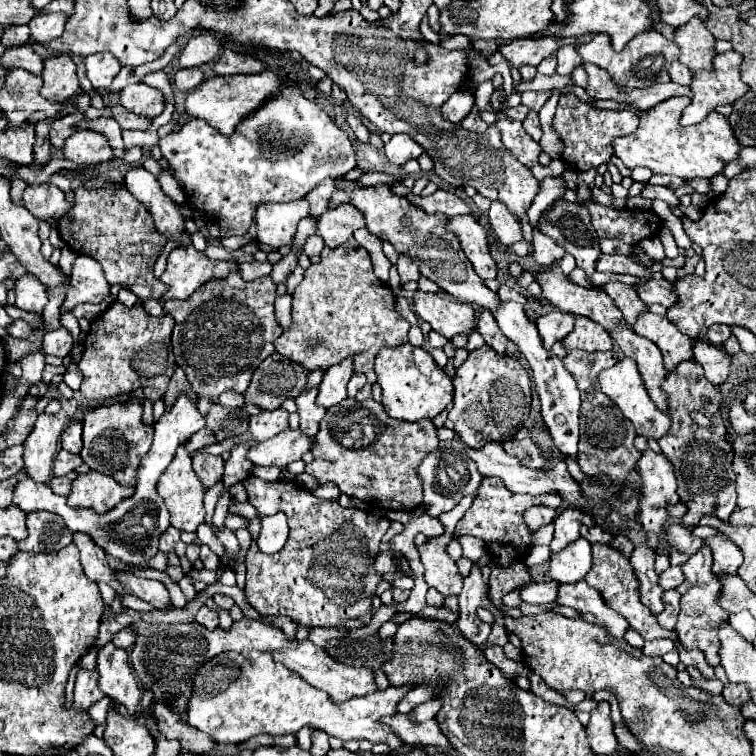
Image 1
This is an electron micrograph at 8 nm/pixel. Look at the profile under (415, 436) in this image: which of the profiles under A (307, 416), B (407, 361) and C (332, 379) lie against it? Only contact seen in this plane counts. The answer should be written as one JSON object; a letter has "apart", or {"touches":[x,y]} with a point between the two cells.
{"A":{"touches":[319,424]},"B":{"touches":[401,419]},"C":{"touches":[336,403]}}

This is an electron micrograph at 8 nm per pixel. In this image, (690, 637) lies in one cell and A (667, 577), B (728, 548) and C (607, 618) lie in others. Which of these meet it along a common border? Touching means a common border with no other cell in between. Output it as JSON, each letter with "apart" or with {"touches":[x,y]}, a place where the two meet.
{"A":{"touches":[682,572]},"B":{"touches":[712,559]},"C":"apart"}

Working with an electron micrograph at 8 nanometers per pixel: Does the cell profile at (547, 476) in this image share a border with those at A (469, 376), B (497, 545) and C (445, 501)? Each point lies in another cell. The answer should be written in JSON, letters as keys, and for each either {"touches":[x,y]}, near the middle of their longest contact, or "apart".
{"A":{"touches":[484,444]},"B":{"touches":[524,493]},"C":{"touches":[474,462]}}

